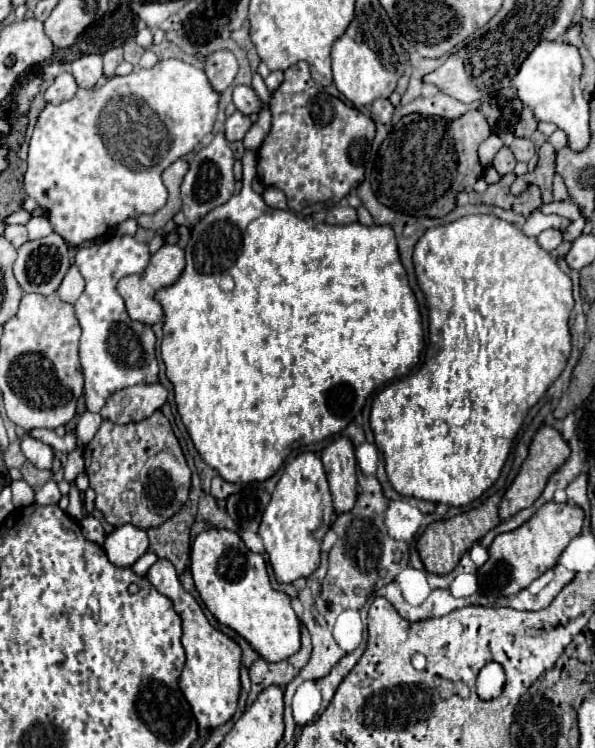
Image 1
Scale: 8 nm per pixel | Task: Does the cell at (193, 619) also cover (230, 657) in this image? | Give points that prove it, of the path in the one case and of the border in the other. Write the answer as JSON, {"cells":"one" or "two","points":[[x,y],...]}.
{"cells":"one","points":[[218,650]]}

